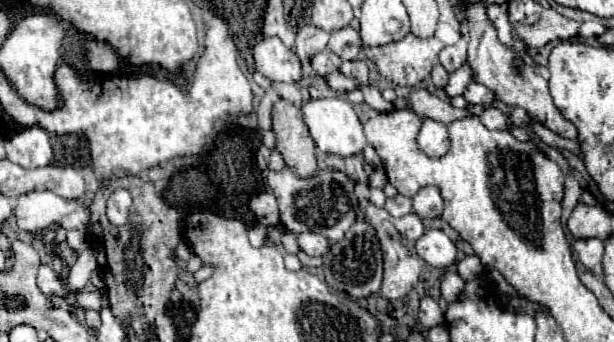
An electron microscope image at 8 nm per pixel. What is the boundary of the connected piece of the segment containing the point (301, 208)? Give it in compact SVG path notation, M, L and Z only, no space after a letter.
M284 168L280 172L270 172L268 182L280 206L280 222L296 234L318 232L330 242L338 242L356 222L358 200L354 198L354 182L338 170L320 170L312 178L298 178Z

